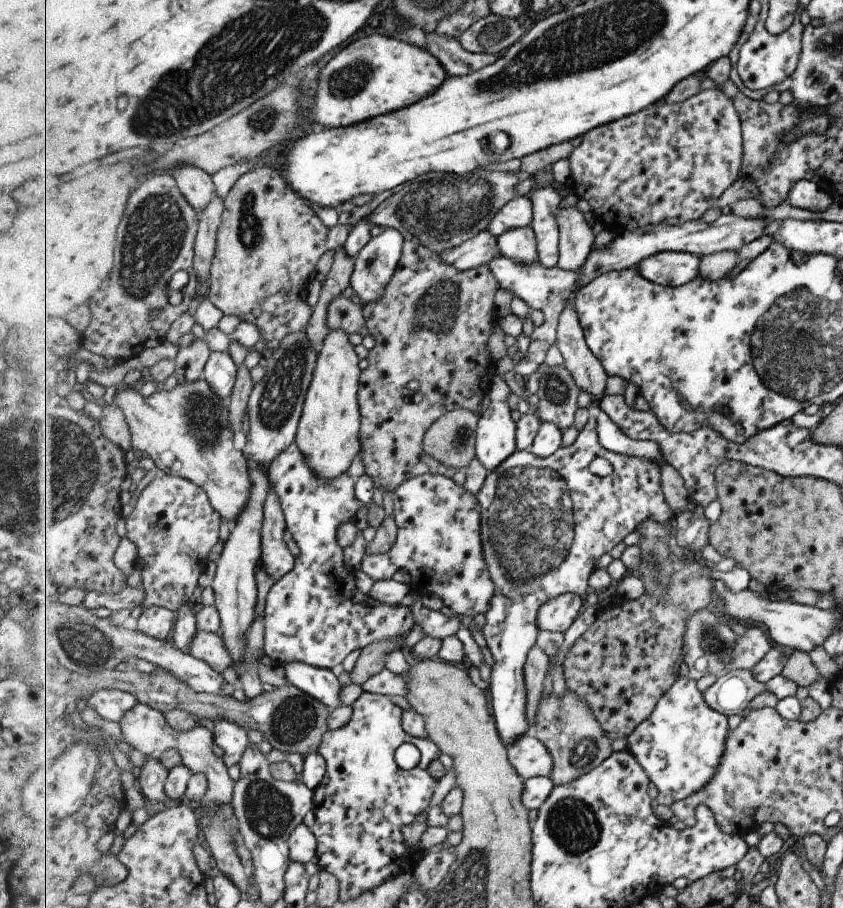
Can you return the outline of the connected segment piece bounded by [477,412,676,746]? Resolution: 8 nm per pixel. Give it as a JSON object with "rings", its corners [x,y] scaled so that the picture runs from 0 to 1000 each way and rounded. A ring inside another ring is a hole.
{"rings":[[[702,454],[695,468],[687,476],[681,488],[668,491],[654,502],[641,503],[629,494],[611,497],[599,509],[579,521],[573,537],[568,541],[567,550],[572,568],[572,594],[582,593],[582,573],[575,573],[578,562],[590,551],[592,526],[601,522],[606,515],[620,513],[637,513],[637,515],[656,515],[656,518],[673,531],[680,554],[680,573],[682,574],[682,590],[680,599],[670,612],[670,617],[658,623],[656,628],[632,637],[632,639],[606,639],[601,628],[594,623],[594,616],[590,612],[585,599],[574,599],[574,611],[579,619],[584,638],[588,643],[588,653],[584,659],[582,670],[577,676],[577,688],[572,694],[579,707],[579,714],[585,722],[586,732],[580,748],[584,765],[584,782],[591,796],[591,805],[597,817],[609,819],[619,811],[631,807],[632,797],[626,792],[624,744],[622,738],[630,718],[637,709],[638,674],[649,662],[667,654],[686,654],[693,660],[701,651],[699,637],[708,626],[708,617],[725,608],[734,597],[741,595],[744,588],[753,586],[757,579],[767,570],[775,569],[789,575],[801,563],[789,551],[789,542],[784,535],[784,515],[777,508],[760,503],[740,501],[720,496],[712,486],[709,463]],[[706,504],[718,504],[727,513],[726,521],[713,525],[701,520],[701,509]]]}

